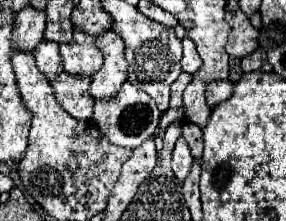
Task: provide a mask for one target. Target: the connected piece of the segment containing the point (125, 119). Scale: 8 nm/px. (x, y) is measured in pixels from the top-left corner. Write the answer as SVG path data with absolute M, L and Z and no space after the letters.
M126 82L112 100L108 100L108 102L98 100L94 104L94 122L100 128L102 136L106 136L112 144L136 148L156 132L158 122L160 122L160 110L146 92L134 88L130 82Z

